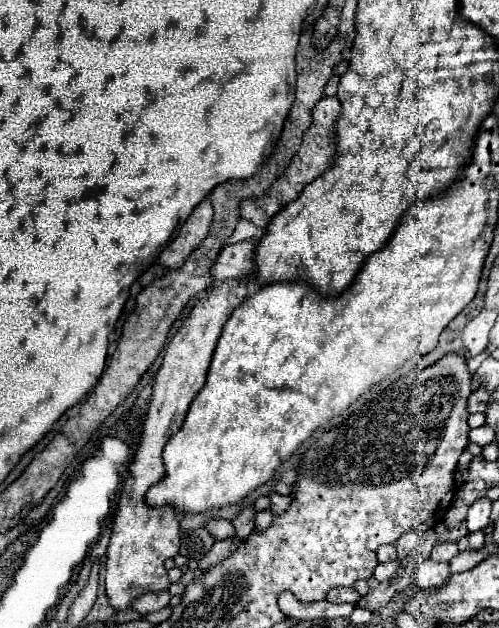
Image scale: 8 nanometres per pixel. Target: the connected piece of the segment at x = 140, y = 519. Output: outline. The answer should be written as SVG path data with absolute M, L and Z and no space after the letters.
M226 280L214 286L208 298L202 298L192 308L190 318L182 324L178 334L170 340L162 366L154 378L154 390L150 396L150 406L144 418L140 444L130 462L130 478L124 480L124 488L120 492L118 512L112 526L112 536L108 542L108 562L106 562L106 594L110 604L116 610L130 608L128 604L146 592L168 590L170 580L164 568L168 558L178 554L180 544L180 526L178 516L172 506L148 506L146 492L150 486L158 484L166 470L162 460L162 450L166 442L182 428L186 412L194 396L204 386L208 366L220 338L220 330L226 324L230 312L240 306L240 302L248 296L248 280Z

